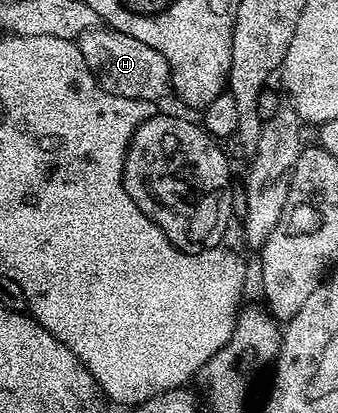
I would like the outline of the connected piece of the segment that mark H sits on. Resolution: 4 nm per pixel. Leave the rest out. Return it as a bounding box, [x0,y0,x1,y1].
[75,25,170,103]

